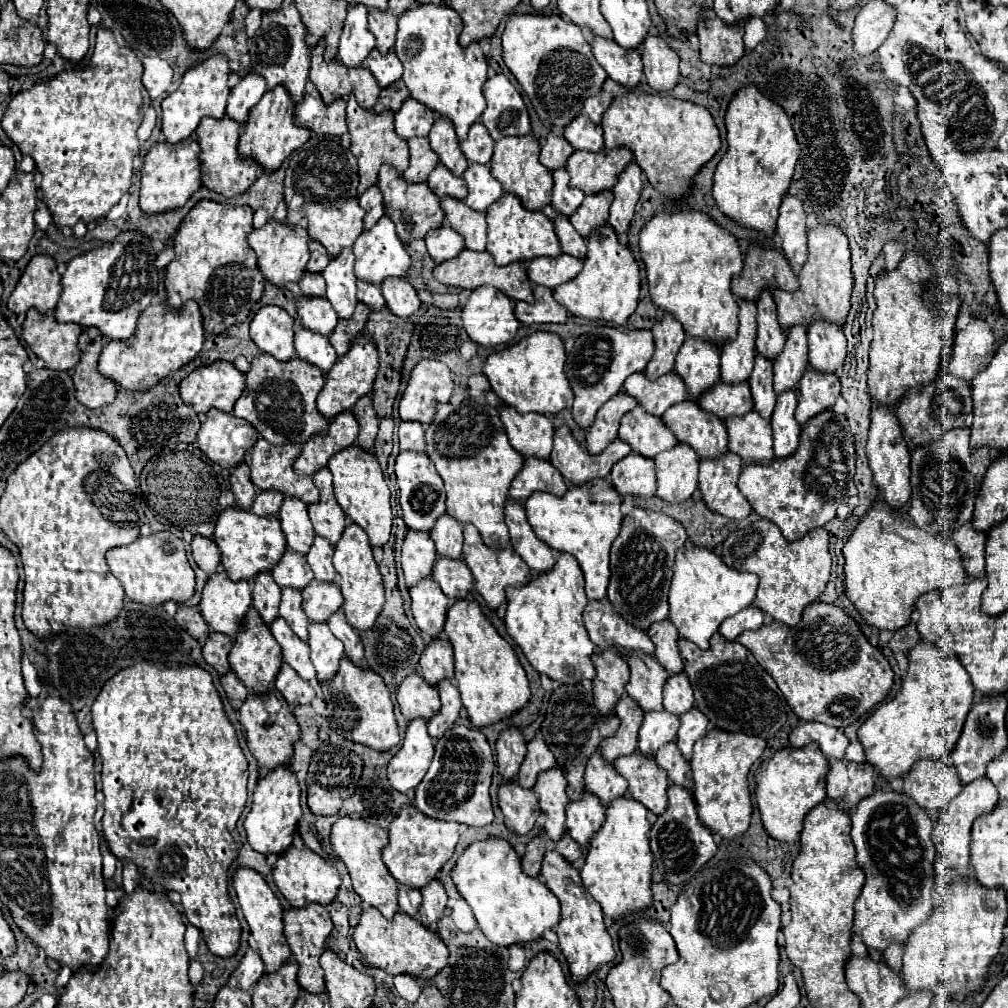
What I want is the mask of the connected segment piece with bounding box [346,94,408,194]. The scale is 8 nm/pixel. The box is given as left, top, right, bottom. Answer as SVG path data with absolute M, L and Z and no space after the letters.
M350 94L346 118L348 118L348 130L352 134L350 150L358 158L358 166L360 166L360 170L358 170L360 172L358 194L362 194L370 184L374 184L378 180L378 170L384 162L394 164L400 172L406 170L406 166L408 166L408 142L404 138L398 138L398 134L394 130L394 112L392 110L384 110L384 112L376 114L374 110L360 108L354 94Z

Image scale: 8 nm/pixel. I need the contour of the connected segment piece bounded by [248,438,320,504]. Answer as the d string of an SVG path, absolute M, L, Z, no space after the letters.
M258 438L258 442L252 446L250 450L250 470L252 470L252 482L254 486L258 486L260 490L270 490L276 488L280 492L284 492L284 496L296 496L300 500L304 500L306 504L310 502L318 502L320 492L312 482L312 476L298 476L292 468L294 460L298 458L298 454L302 452L302 444L286 444L286 446L270 446L264 438Z

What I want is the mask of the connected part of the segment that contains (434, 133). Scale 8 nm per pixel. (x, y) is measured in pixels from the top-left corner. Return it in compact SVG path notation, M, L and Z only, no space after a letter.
M436 118L428 134L428 140L430 140L432 150L440 156L440 162L448 166L456 176L462 176L468 162L460 150L460 140L454 134L452 122L448 122L448 118Z

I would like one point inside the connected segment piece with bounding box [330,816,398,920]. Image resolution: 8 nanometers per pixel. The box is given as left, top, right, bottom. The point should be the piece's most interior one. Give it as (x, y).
(357, 843)

